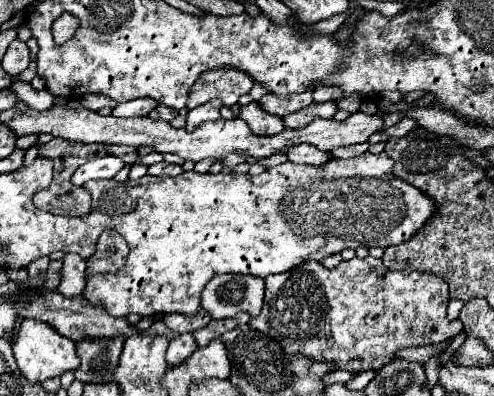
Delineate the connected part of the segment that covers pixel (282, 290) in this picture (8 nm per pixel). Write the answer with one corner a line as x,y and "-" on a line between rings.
375,257
341,261
335,269
327,269
319,261
307,261
287,273
267,275
263,309
249,325
275,337
287,353
303,353
311,355
315,361
331,361
345,371
377,371
405,347
431,345
457,337
463,331
463,323
459,319
447,319
447,303
447,283
431,273
391,271

